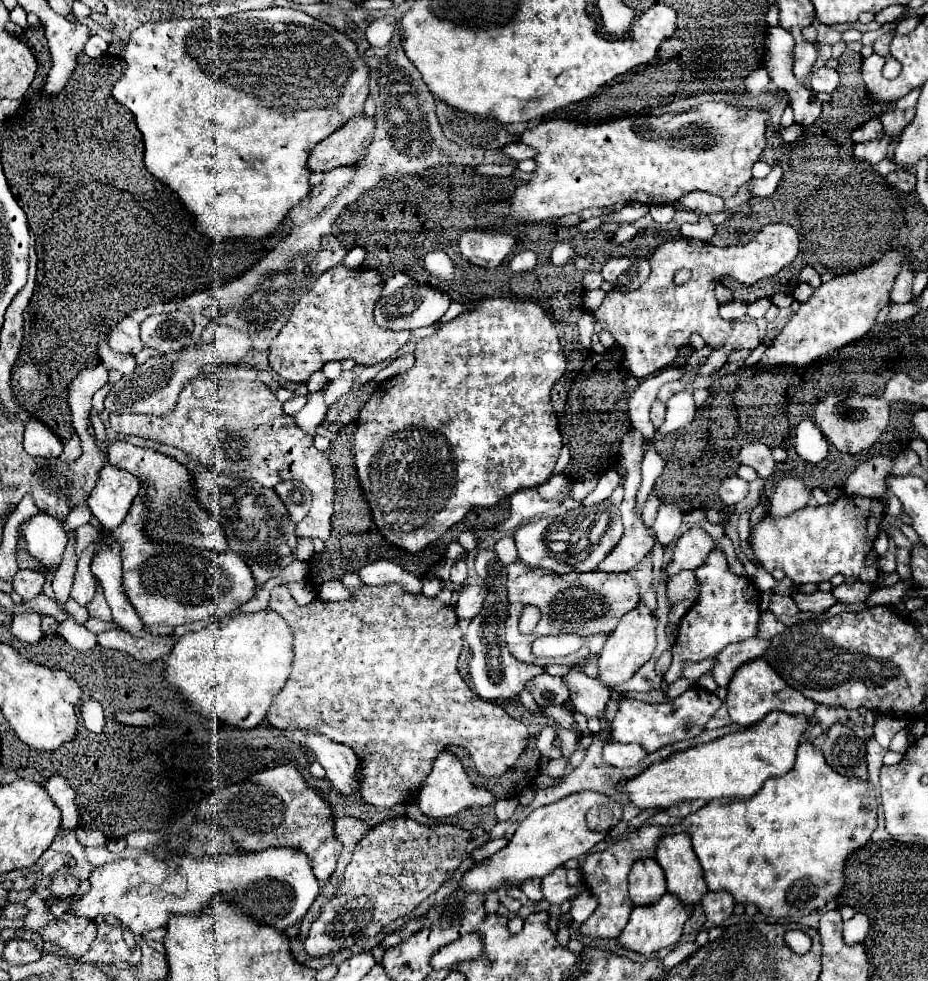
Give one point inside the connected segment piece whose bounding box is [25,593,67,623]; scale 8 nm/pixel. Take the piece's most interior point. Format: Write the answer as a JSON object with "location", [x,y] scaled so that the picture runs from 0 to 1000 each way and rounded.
{"location":[44,616]}

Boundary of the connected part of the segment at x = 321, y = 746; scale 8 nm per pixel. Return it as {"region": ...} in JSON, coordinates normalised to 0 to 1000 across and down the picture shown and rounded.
{"region":[[[327,743],[327,749],[329,749],[331,759],[335,761],[339,774],[352,786],[352,794],[359,798],[359,802],[367,808],[378,808],[380,790],[387,780],[387,772],[383,770],[383,766],[378,761],[361,757],[355,751],[339,747],[335,743]]]}

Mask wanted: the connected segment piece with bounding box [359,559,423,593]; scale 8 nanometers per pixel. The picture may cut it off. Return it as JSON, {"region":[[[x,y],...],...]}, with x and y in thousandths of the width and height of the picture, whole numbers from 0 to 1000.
{"region":[[[402,572],[398,576],[393,576],[387,582],[387,588],[393,596],[400,598],[417,598],[417,596],[430,596],[434,598],[439,604],[454,604],[454,590],[447,588],[445,584],[434,582],[432,576],[426,576],[421,572]]]}

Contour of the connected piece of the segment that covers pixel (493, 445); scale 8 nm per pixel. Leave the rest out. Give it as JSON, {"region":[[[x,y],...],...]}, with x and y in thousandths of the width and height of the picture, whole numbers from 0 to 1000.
{"region":[[[548,303],[518,305],[514,309],[514,313],[497,319],[486,329],[477,329],[469,337],[469,341],[454,346],[447,352],[447,372],[441,378],[436,378],[434,382],[426,382],[426,384],[413,388],[404,397],[400,407],[391,413],[387,427],[385,427],[383,448],[380,448],[380,464],[383,464],[383,476],[385,476],[387,490],[389,490],[389,498],[393,503],[398,517],[400,517],[406,541],[415,547],[415,551],[426,556],[432,562],[439,562],[439,564],[456,562],[462,554],[471,551],[482,539],[486,539],[490,533],[495,533],[503,525],[503,521],[508,521],[512,517],[531,517],[540,507],[548,507],[559,498],[581,496],[583,492],[587,492],[594,486],[594,482],[600,474],[600,466],[605,462],[602,429],[594,415],[592,401],[594,401],[594,394],[609,380],[609,372],[611,372],[609,360],[605,356],[598,331],[589,323],[587,315],[579,309],[548,305]]]}

